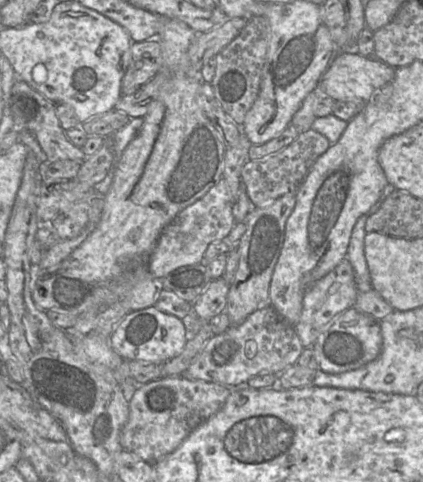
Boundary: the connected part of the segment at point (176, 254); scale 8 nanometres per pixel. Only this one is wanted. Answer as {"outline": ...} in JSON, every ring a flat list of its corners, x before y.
{"outline":[[222,177,203,197,183,209,164,227,149,259,149,272,153,278,162,279,172,271,204,262,208,245,226,238,236,221,227,183]]}

